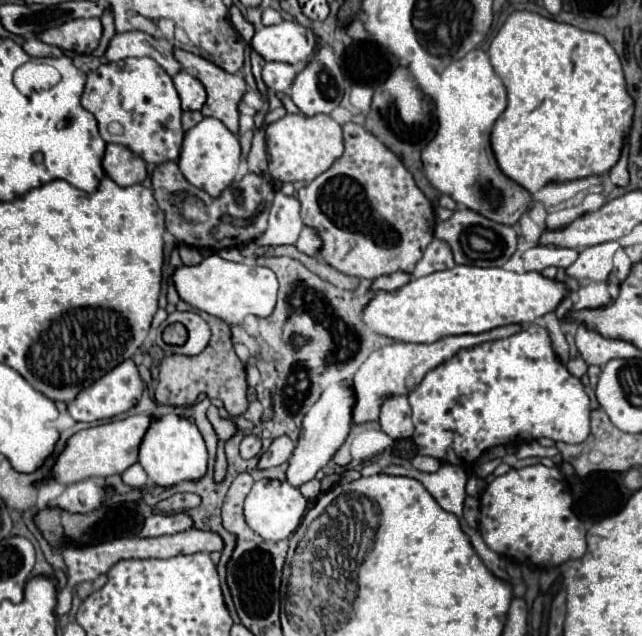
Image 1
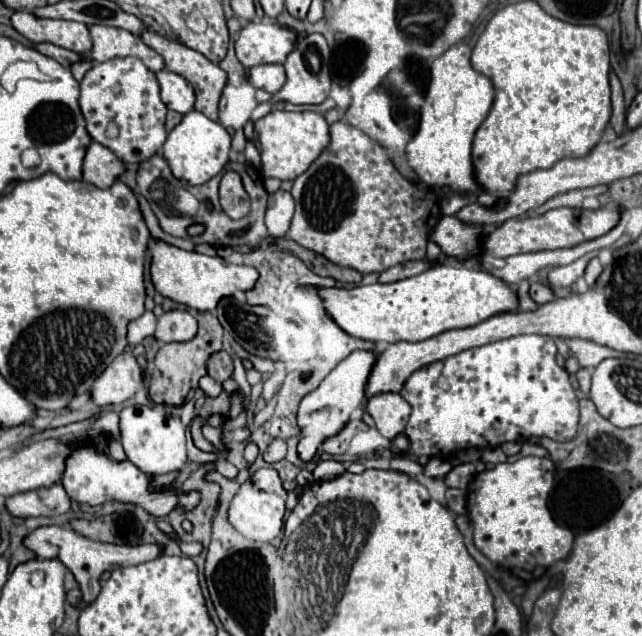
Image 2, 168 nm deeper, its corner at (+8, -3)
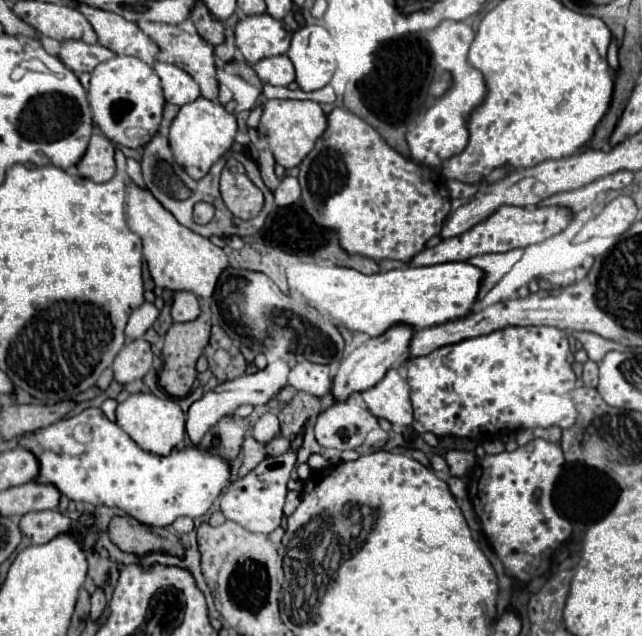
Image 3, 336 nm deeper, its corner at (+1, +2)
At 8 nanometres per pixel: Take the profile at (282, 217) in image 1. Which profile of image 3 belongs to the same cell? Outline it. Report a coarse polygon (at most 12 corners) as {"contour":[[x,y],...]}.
{"contour":[[285,176],[275,190],[275,206],[299,202],[297,178]]}

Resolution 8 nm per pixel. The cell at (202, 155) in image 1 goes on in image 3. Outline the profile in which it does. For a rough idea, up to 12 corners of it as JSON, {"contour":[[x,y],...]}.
{"contour":[[199,96],[169,130],[175,162],[201,180],[233,146],[235,118]]}

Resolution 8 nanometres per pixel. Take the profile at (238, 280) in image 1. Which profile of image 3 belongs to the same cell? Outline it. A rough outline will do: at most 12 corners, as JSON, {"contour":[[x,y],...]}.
{"contour":[[127,188],[129,228],[153,282],[211,298],[223,248]]}

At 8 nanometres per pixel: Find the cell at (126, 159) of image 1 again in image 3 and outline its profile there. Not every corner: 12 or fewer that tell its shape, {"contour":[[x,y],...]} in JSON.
{"contour":[[101,132],[77,164],[83,178],[107,182],[115,174],[115,146]]}

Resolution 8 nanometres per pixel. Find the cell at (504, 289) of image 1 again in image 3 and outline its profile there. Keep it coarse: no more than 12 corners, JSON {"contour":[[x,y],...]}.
{"contour":[[469,262],[361,274],[297,264],[291,290],[351,332],[471,314]]}

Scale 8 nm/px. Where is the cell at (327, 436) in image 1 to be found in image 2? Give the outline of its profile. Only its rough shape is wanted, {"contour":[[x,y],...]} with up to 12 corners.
{"contour":[[352,351],[298,409],[312,461],[366,401],[376,351]]}

